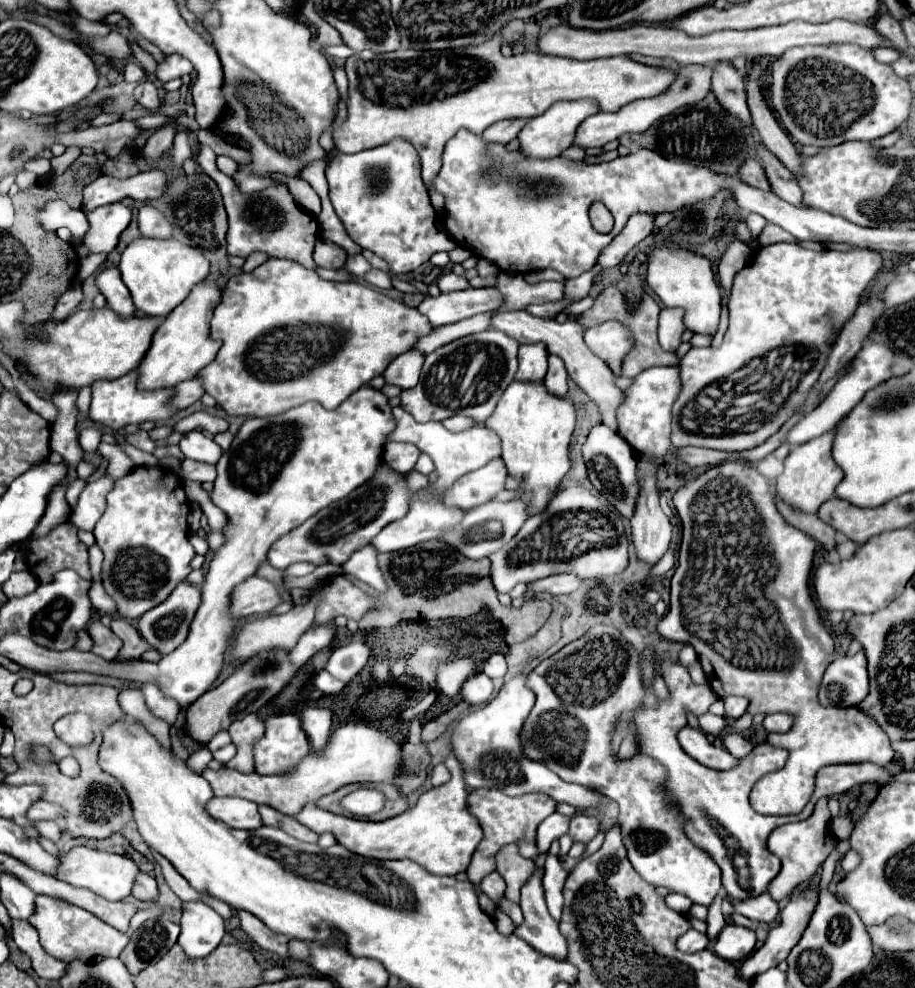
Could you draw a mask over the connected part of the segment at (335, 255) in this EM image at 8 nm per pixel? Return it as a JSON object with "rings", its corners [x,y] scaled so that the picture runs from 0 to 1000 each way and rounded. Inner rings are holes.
{"rings":[[[348,242],[345,250],[343,250],[343,264],[345,264],[345,268],[356,270],[356,272],[374,272],[378,266],[378,256],[367,246]]]}

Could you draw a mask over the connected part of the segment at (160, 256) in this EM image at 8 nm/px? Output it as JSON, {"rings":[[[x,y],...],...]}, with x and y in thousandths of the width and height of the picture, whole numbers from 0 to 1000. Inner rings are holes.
{"rings":[[[153,240],[136,252],[129,272],[136,288],[144,299],[146,311],[166,321],[181,321],[195,307],[205,301],[212,288],[227,280],[230,266],[219,260],[214,252],[205,252],[205,248],[197,248],[192,242],[175,244]]]}

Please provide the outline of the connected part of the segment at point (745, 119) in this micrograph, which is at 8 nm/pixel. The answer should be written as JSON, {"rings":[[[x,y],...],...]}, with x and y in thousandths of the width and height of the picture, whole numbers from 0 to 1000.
{"rings":[[[785,62],[778,70],[780,70],[778,92],[783,94],[787,106],[791,106],[791,110],[796,110],[796,114],[804,116],[811,124],[820,127],[820,112],[815,106],[813,78],[796,62]]]}

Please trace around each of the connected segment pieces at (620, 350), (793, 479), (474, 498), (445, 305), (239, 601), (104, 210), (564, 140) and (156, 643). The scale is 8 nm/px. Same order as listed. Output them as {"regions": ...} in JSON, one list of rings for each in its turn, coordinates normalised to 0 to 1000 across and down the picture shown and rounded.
{"regions":[[[[658,327],[638,337],[638,345],[649,359],[660,363],[667,373],[675,373],[680,361],[691,353],[689,335],[678,327]]],[[[905,436],[901,442],[892,442],[879,450],[872,450],[868,452],[861,463],[857,465],[857,477],[848,483],[848,503],[855,505],[857,509],[861,509],[863,513],[877,517],[877,519],[892,519],[894,513],[905,507],[909,501],[911,501],[911,495],[914,491],[920,487],[920,475],[911,469],[909,461],[907,461],[907,454],[909,454],[909,444],[911,444],[911,436]]],[[[538,465],[533,471],[505,481],[492,495],[485,497],[485,511],[501,515],[516,515],[536,507],[544,497],[551,495],[553,473],[549,465]]],[[[511,290],[505,295],[492,295],[492,297],[481,297],[479,301],[466,299],[463,305],[455,311],[472,331],[490,329],[505,325],[509,321],[540,315],[549,307],[546,295],[542,290]]],[[[273,584],[256,594],[249,618],[254,620],[254,624],[264,627],[273,622],[295,620],[306,608],[308,606],[304,602],[304,596],[295,588],[284,584]]],[[[133,205],[111,207],[96,218],[96,224],[98,224],[98,234],[92,240],[92,248],[101,256],[109,254],[120,256],[127,250],[131,236],[142,226],[142,212]]],[[[614,102],[614,104],[603,106],[597,114],[579,120],[573,127],[573,131],[566,135],[566,143],[568,143],[566,153],[573,155],[573,159],[577,159],[577,161],[603,161],[603,159],[610,159],[616,151],[623,149],[625,139],[627,139],[630,129],[634,127],[634,122],[649,116],[651,112],[654,110],[651,110],[651,106],[647,106],[647,102]]],[[[199,588],[188,600],[186,604],[175,610],[173,614],[164,616],[162,620],[157,620],[153,627],[151,627],[151,639],[153,643],[170,657],[175,659],[177,663],[186,661],[188,657],[192,657],[205,643],[205,637],[208,637],[208,631],[214,622],[214,616],[219,614],[221,610],[221,598],[216,592],[208,592],[205,588]]]]}

